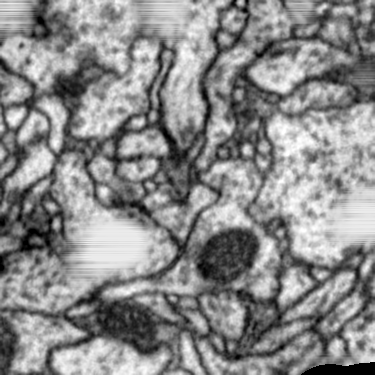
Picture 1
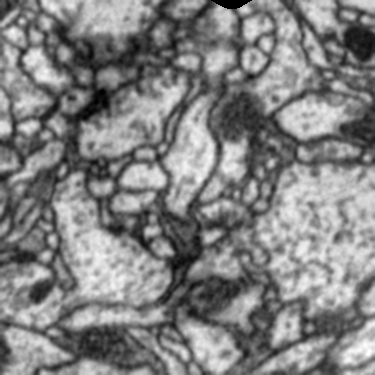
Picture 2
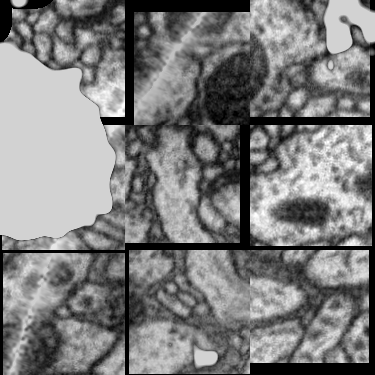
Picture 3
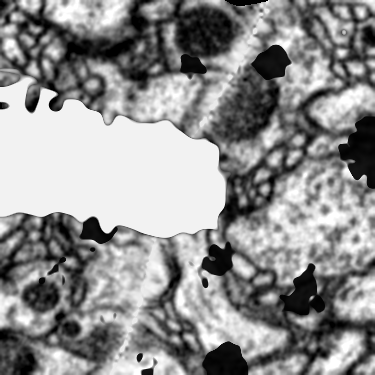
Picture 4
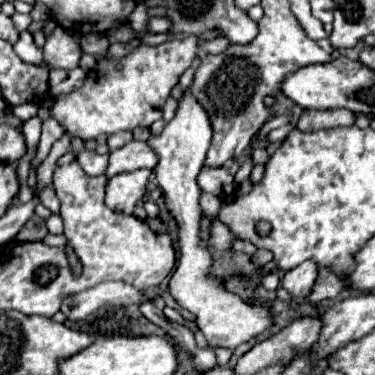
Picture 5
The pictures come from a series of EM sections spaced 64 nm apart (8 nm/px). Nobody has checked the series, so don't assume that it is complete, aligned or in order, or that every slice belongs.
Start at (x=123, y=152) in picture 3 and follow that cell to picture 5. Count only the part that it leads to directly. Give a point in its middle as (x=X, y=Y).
(x=137, y=155)

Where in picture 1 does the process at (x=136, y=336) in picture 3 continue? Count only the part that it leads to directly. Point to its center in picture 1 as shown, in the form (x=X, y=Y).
(x=101, y=365)

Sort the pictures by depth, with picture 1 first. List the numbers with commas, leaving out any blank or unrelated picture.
1, 2, 5, 4, 3

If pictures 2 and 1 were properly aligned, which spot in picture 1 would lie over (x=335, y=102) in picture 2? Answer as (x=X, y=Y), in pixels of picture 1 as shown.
(x=317, y=47)

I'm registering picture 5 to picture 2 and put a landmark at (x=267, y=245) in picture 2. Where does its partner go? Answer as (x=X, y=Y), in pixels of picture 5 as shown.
(x=269, y=217)

